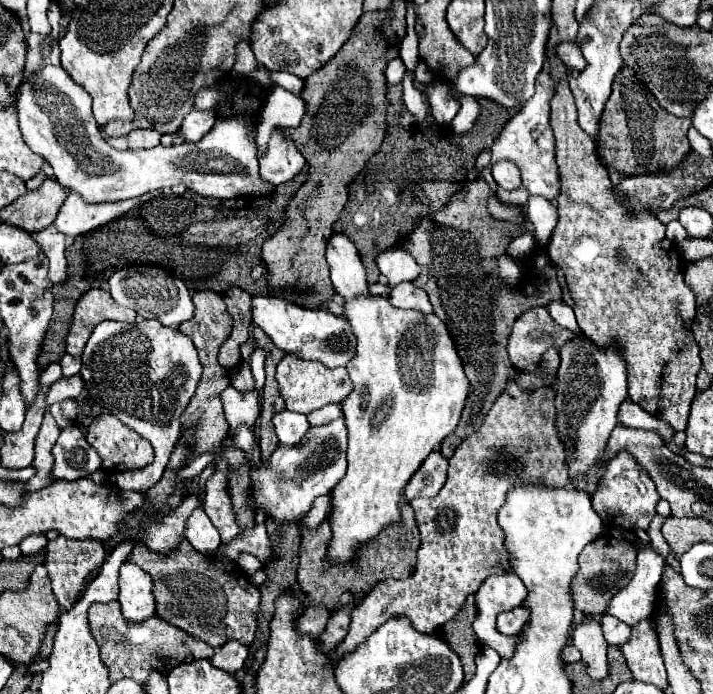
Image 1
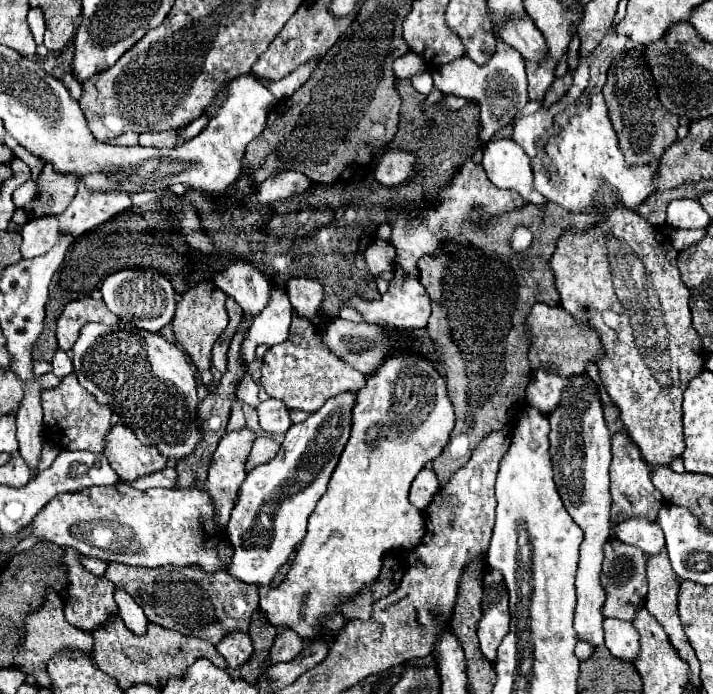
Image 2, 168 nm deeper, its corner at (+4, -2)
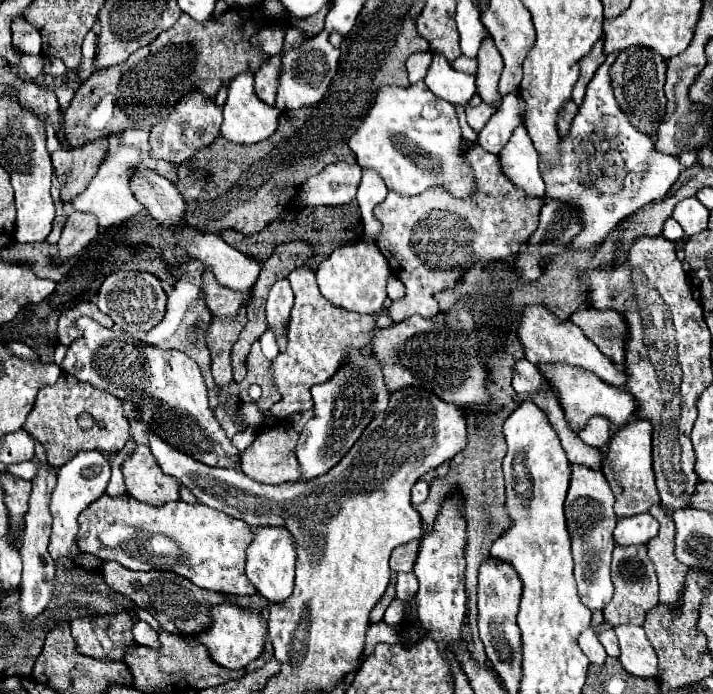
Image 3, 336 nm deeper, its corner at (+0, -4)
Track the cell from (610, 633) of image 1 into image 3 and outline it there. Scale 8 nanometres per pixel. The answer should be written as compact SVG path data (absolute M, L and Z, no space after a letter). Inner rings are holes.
M616 625L614 633L620 641L620 663L636 677L656 677L658 659L646 639L646 633L638 625Z

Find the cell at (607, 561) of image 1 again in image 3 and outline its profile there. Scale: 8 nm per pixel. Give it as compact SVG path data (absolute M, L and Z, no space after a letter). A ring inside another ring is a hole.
M632 545L632 547L614 547L612 557L612 581L614 581L614 597L612 603L604 609L604 621L612 627L622 623L642 625L646 613L658 605L658 583L656 571L652 561L646 555L646 545Z

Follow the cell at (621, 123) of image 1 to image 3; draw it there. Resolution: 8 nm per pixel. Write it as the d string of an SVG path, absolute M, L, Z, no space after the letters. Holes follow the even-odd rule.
M628 47L618 55L614 65L610 67L610 77L612 77L612 89L618 101L618 107L624 111L630 123L640 131L644 131L648 137L656 137L656 123L660 123L660 117L664 117L664 111L666 111L664 59L648 47Z

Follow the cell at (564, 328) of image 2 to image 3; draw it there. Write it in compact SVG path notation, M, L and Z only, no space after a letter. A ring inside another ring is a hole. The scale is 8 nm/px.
M578 309L570 317L586 337L614 363L624 363L624 341L626 341L626 323L624 317L616 311L598 311L598 309Z

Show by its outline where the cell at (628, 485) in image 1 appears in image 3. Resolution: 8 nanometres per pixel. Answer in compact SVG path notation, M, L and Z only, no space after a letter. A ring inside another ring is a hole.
M636 419L628 427L616 431L616 435L612 435L608 443L608 455L604 459L602 471L616 495L614 511L618 517L632 517L636 513L646 513L650 511L652 505L660 503L652 471L652 425L648 421Z

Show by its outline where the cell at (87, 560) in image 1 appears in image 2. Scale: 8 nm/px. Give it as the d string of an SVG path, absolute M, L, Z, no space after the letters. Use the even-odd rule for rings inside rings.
M64 549L64 567L68 571L68 579L70 579L70 587L68 587L68 595L70 599L64 605L64 615L66 619L82 629L82 631L96 631L98 627L104 627L112 617L118 617L118 605L114 601L114 585L106 579L106 577L96 577L90 571L86 571L80 565L80 553L76 553L74 549Z

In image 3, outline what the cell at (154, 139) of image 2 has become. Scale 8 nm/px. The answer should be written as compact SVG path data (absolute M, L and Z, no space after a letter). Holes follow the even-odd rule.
M200 93L186 95L176 105L176 111L170 113L168 119L158 123L150 131L150 155L154 159L182 163L182 161L194 157L202 147L210 145L218 137L220 123L222 123L222 109L218 109L212 99L204 99Z

